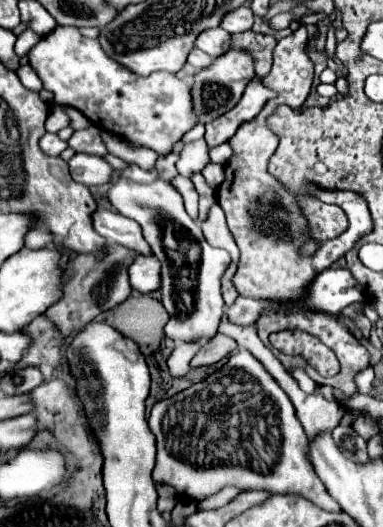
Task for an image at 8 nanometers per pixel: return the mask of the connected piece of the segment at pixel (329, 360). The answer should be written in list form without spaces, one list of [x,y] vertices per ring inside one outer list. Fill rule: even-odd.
[[[277,331],[269,337],[269,341],[281,353],[305,357],[307,363],[315,367],[323,377],[333,377],[339,373],[339,361],[335,353],[329,347],[325,347],[317,337],[311,337],[305,331]]]

